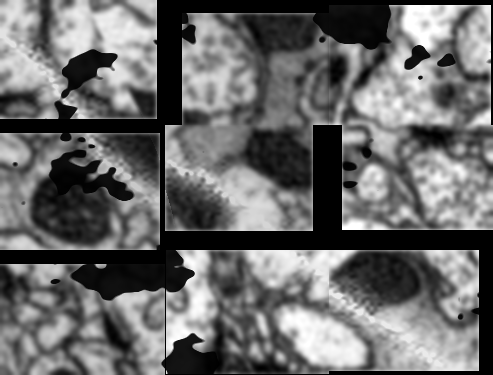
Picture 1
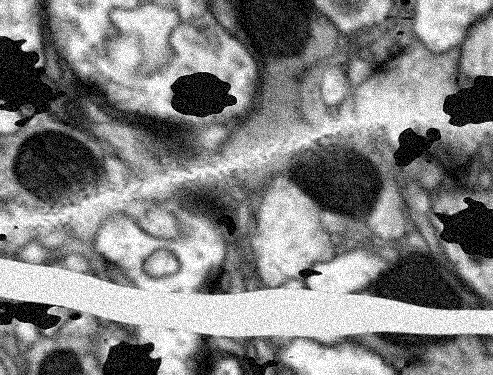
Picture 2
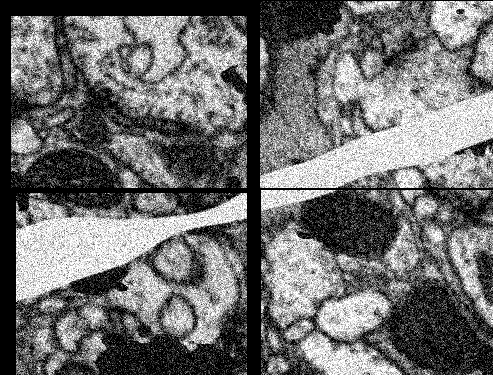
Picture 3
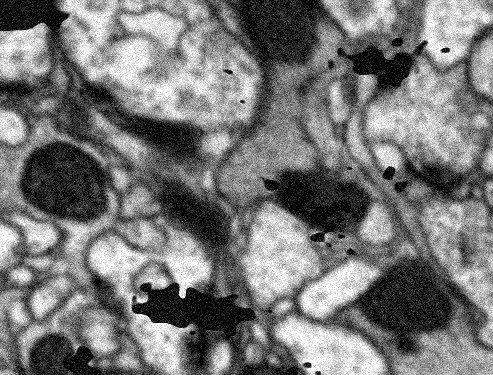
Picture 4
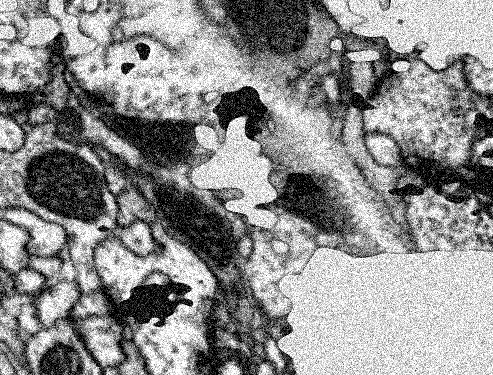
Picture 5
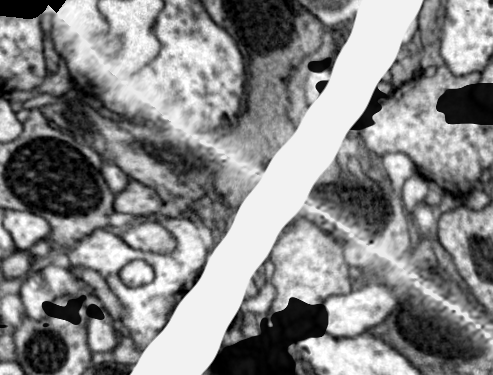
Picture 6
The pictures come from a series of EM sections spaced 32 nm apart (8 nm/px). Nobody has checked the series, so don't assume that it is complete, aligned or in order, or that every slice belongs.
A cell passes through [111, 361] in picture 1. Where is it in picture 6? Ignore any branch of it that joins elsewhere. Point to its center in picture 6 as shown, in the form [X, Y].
[102, 337]

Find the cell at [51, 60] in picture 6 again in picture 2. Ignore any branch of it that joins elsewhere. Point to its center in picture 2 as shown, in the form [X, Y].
[53, 71]

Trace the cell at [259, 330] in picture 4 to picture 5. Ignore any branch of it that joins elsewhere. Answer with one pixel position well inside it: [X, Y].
[275, 354]

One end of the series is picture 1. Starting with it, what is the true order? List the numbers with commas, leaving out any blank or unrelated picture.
1, 5, 4, 2, 3, 6

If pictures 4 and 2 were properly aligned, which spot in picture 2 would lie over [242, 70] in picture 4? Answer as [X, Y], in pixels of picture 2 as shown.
[234, 63]

